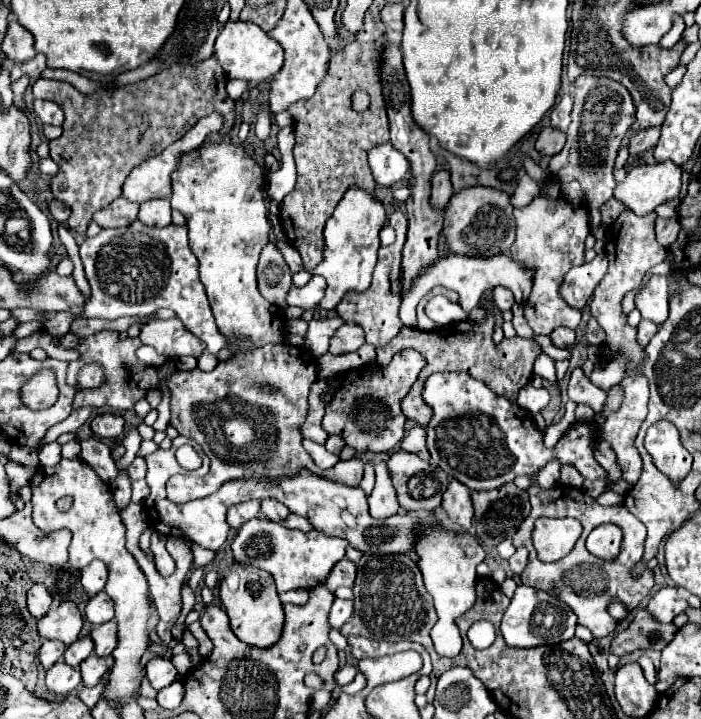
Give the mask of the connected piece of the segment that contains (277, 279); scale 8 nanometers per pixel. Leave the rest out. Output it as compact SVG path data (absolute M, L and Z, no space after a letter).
M269 242L261 252L261 260L257 266L257 280L265 300L269 300L275 306L287 308L285 296L293 284L291 270L273 242Z

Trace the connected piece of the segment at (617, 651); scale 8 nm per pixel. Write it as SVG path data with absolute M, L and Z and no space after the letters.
M643 608L635 614L633 622L613 638L611 654L623 656L639 648L663 650L671 642L675 632L677 626L673 622L661 624L647 612L647 608Z

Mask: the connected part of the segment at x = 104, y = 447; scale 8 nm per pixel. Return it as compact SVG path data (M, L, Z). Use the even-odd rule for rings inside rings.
M91 436L87 440L81 440L81 458L87 462L103 482L113 482L117 476L115 462L111 458L111 446L97 436Z

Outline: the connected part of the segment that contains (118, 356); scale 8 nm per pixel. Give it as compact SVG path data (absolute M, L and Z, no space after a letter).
M103 330L103 332L97 332L93 336L85 336L73 348L81 354L81 358L75 360L75 362L69 362L69 366L67 366L67 384L75 386L75 372L79 372L79 368L83 364L87 364L87 360L95 360L95 362L103 364L103 368L109 370L109 382L103 384L103 388L99 388L99 392L77 392L75 398L73 398L73 408L79 410L83 406L91 406L91 408L109 406L113 410L131 410L135 406L135 402L139 402L147 396L149 390L155 390L157 380L159 380L159 368L143 364L135 356L135 350L139 346L141 346L139 338L119 340L119 334L115 330Z

